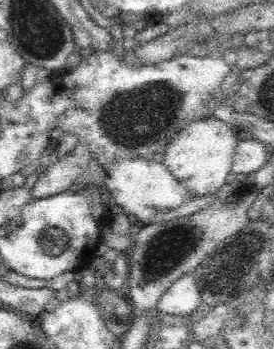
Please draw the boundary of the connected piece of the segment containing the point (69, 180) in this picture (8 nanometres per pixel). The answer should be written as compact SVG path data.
M79 142L74 150L60 157L56 164L40 170L31 188L31 198L35 200L65 193L87 172L92 159L88 146Z

